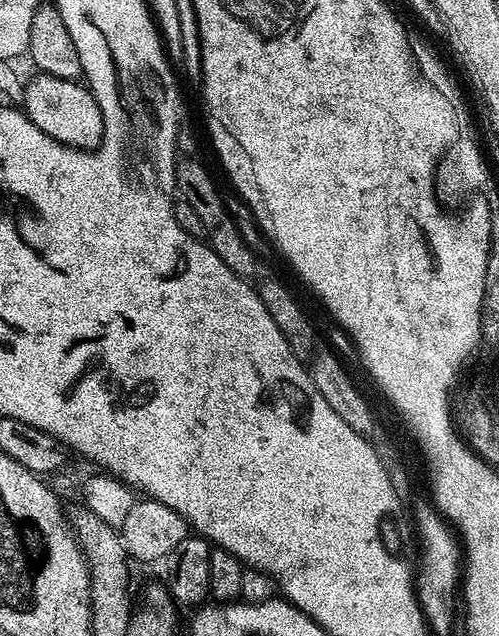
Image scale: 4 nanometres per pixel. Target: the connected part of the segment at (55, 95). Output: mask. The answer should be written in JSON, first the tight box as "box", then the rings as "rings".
{"box":[21,74,103,150],"rings":[[[44,74],[32,75],[23,89],[21,108],[26,112],[27,119],[33,122],[33,126],[37,126],[37,130],[49,134],[49,138],[65,146],[90,150],[103,143],[101,106],[86,83],[78,79],[66,80]]]}

